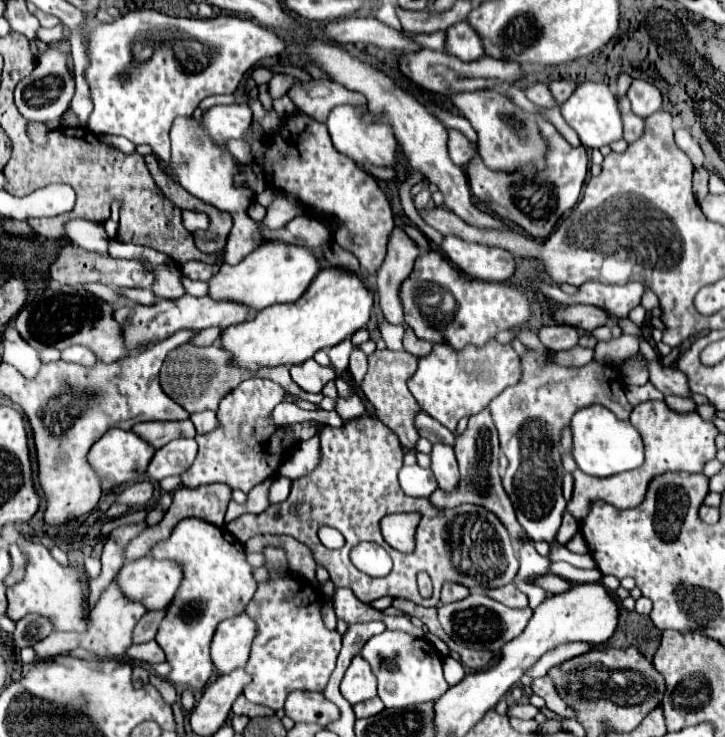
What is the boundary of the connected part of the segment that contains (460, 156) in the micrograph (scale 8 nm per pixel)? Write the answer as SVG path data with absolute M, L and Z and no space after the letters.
M451 130L449 132L449 140L447 140L447 148L449 148L449 158L453 160L455 166L465 166L471 156L475 154L477 146L471 144L465 136L461 136L461 132Z

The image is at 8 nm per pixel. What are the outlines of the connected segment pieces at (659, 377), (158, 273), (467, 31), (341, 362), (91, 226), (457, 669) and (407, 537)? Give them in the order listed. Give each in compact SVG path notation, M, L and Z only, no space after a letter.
M645 360L645 368L649 372L651 384L661 390L663 394L675 394L675 396L689 396L687 378L683 372L671 366L663 366L659 360Z
M159 266L151 270L155 272L153 292L157 298L181 298L185 294L185 288L181 284L181 272L177 270L177 266Z
M459 22L447 28L447 52L461 60L479 60L485 56L483 44L479 40L479 32L467 26L467 22Z
M349 338L343 340L341 344L329 348L329 358L331 358L331 366L339 372L345 372L349 368L349 356L353 352L353 344Z
M71 220L67 224L67 236L71 242L75 242L79 248L85 248L87 252L97 252L101 256L107 256L107 234L103 224L89 222L89 220Z
M447 656L447 658L443 660L443 670L445 670L445 680L447 680L449 686L461 682L463 676L465 676L465 668L461 666L461 662L457 662L457 660L451 658L451 656Z
M387 514L381 520L381 532L385 542L399 552L413 552L415 528L419 524L419 514Z

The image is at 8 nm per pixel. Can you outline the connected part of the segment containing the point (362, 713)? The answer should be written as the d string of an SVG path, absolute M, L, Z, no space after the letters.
M371 698L371 700L365 700L365 702L359 702L353 706L353 712L355 712L355 718L369 718L369 716L375 716L383 710L383 702L379 698Z

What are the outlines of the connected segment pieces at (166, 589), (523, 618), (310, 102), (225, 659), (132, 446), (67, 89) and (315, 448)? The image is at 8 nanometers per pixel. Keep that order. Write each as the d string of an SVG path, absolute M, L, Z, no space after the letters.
M149 556L127 562L117 576L121 590L129 598L143 602L147 610L165 608L179 590L181 580L183 566L179 562Z
M469 594L467 600L459 600L457 604L449 604L449 606L439 606L437 610L439 610L439 622L451 640L467 648L489 650L493 654L497 654L503 648L503 644L517 638L533 616L531 608L525 610L507 608L485 594Z
M297 80L289 88L287 96L303 114L315 118L317 122L325 122L333 106L339 106L339 104L363 104L365 106L363 96L349 92L347 88L331 80L311 80L311 82Z
M247 612L227 618L217 626L211 642L211 660L219 674L227 674L247 664L255 632L255 622L247 616Z
M113 428L107 434L103 434L103 438L99 438L91 446L89 462L99 472L101 480L103 480L103 490L109 492L111 488L115 488L119 484L127 484L127 482L139 480L143 476L147 464L151 462L153 454L155 454L155 448L151 444L145 444L145 440L139 438L135 432Z
M63 40L57 48L47 48L43 56L39 56L35 70L23 78L15 88L15 104L17 110L31 122L57 122L67 110L69 102L75 94L75 80L67 68L67 58L71 54L69 42Z
M322 424L313 438L302 442L287 455L286 461L283 461L279 469L280 476L294 480L316 468L320 458L319 434L324 427L325 425Z

